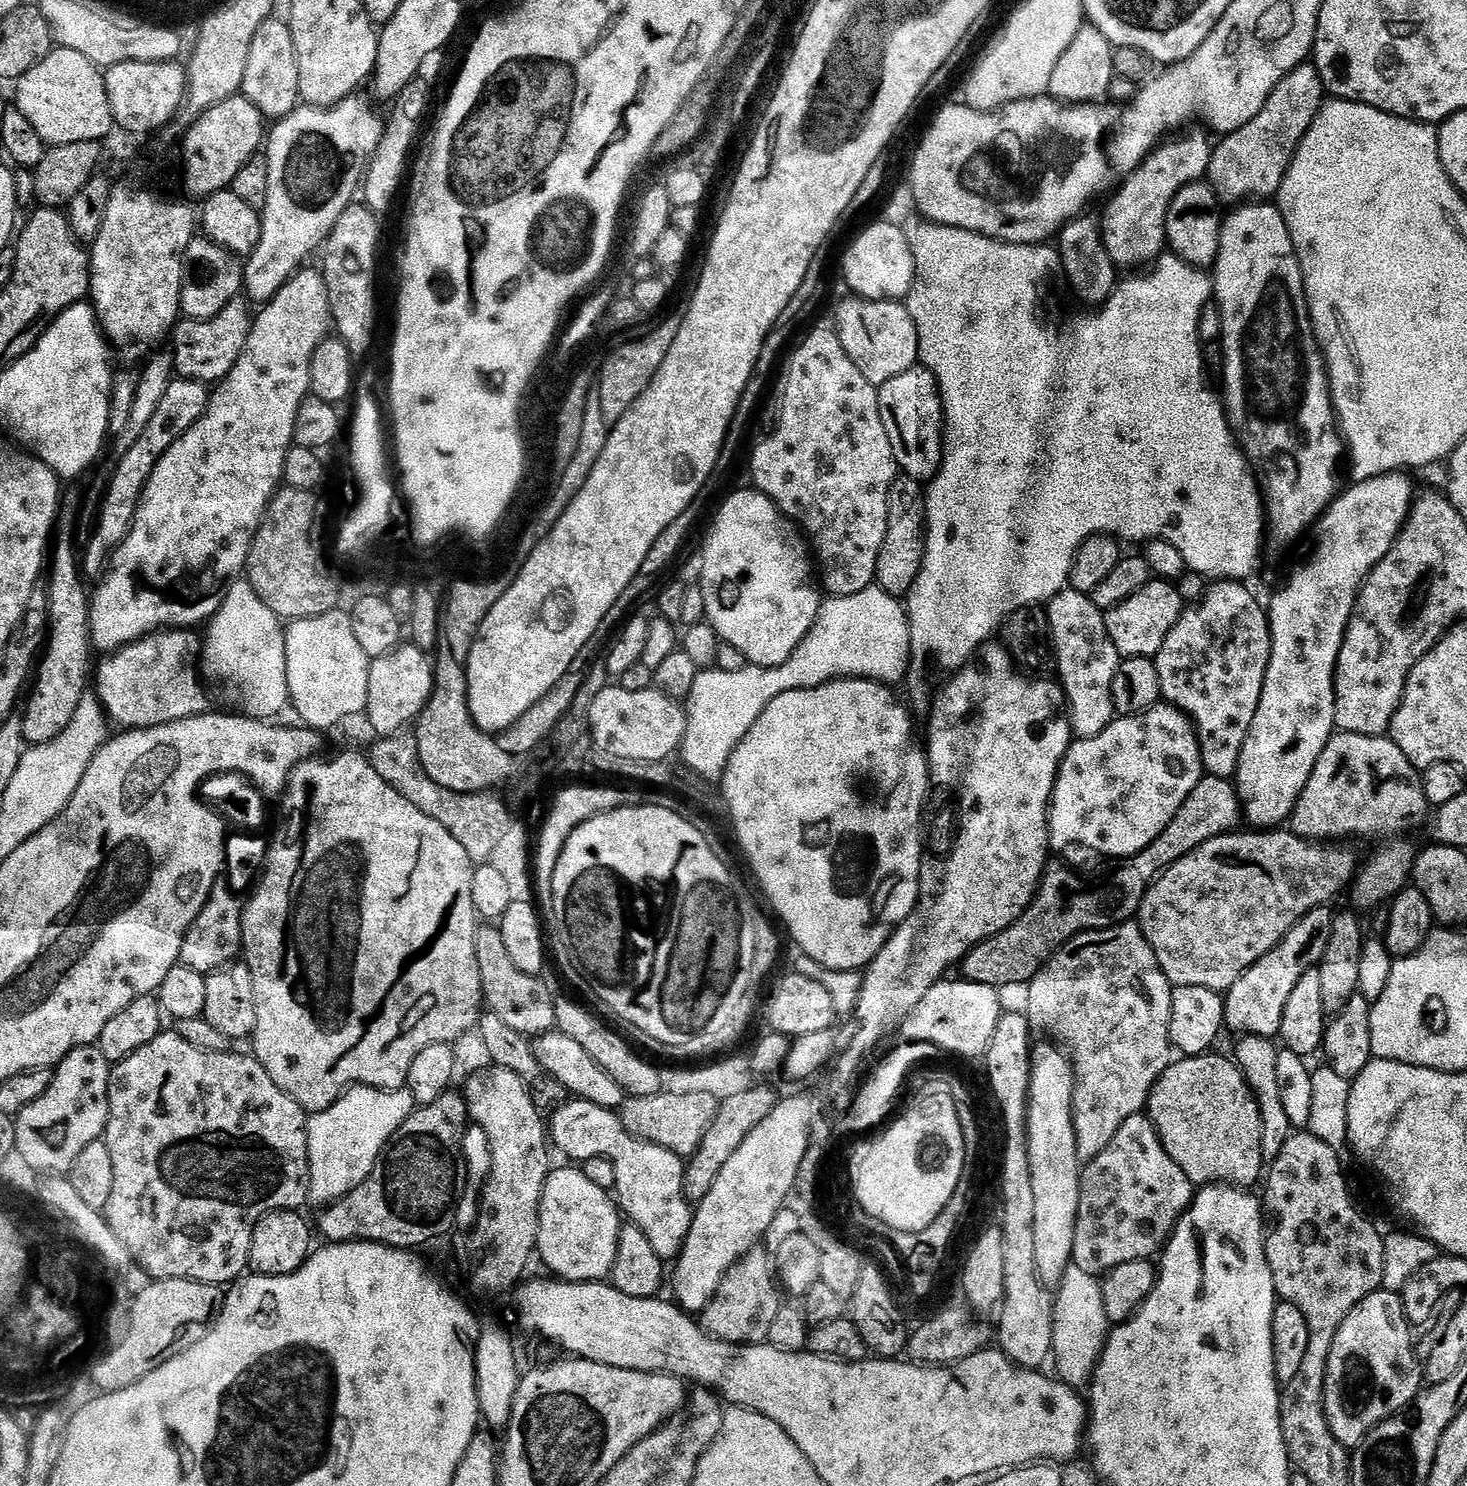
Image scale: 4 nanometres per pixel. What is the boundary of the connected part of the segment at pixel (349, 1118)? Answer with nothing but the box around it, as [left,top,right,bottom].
[308,1086,418,1206]

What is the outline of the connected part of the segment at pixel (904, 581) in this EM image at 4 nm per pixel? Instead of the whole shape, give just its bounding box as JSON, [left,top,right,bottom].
[875,482,928,598]

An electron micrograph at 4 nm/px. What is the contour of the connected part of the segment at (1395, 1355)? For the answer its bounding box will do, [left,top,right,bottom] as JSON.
[1322,1290,1422,1450]

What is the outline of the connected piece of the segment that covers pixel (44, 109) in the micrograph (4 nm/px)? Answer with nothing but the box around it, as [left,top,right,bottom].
[14,46,114,146]

